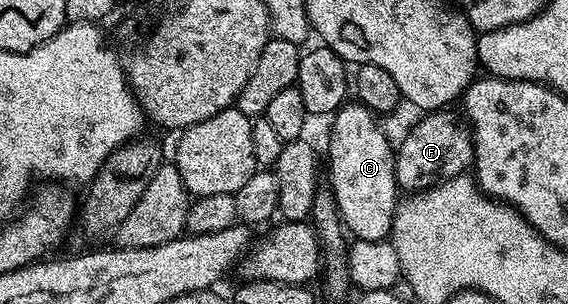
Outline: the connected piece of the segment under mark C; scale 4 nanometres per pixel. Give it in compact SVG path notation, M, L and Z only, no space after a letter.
M350 100L342 105L333 115L332 121L334 123L330 126L330 179L328 179L328 185L334 193L343 227L351 235L354 233L353 237L358 240L381 242L389 239L394 229L394 216L400 205L400 191L394 171L395 147L391 146L386 131L380 125L374 111L369 110L357 100Z

